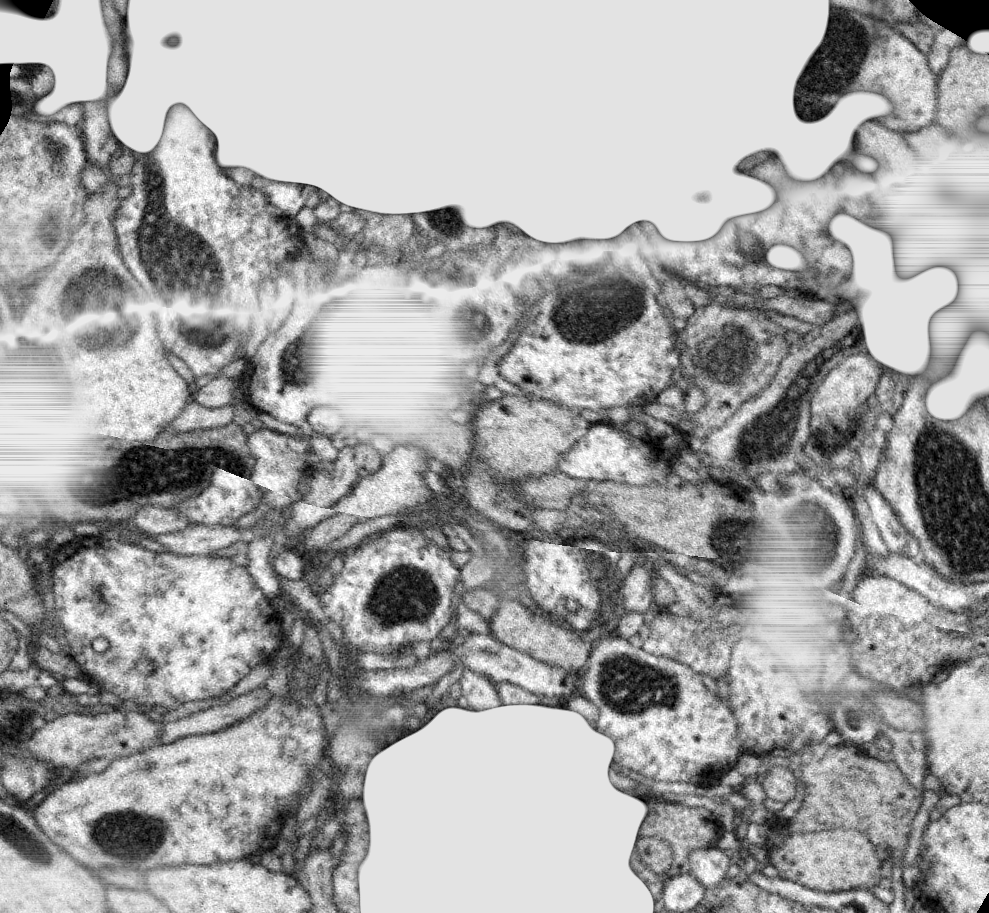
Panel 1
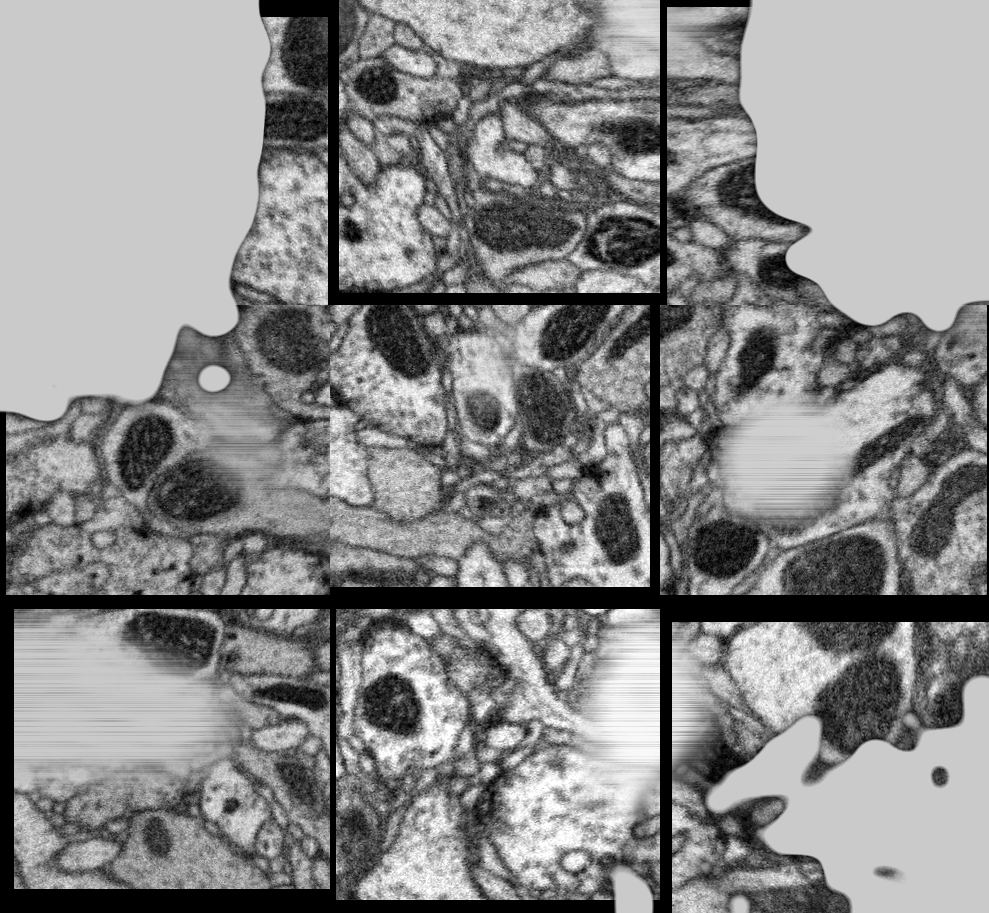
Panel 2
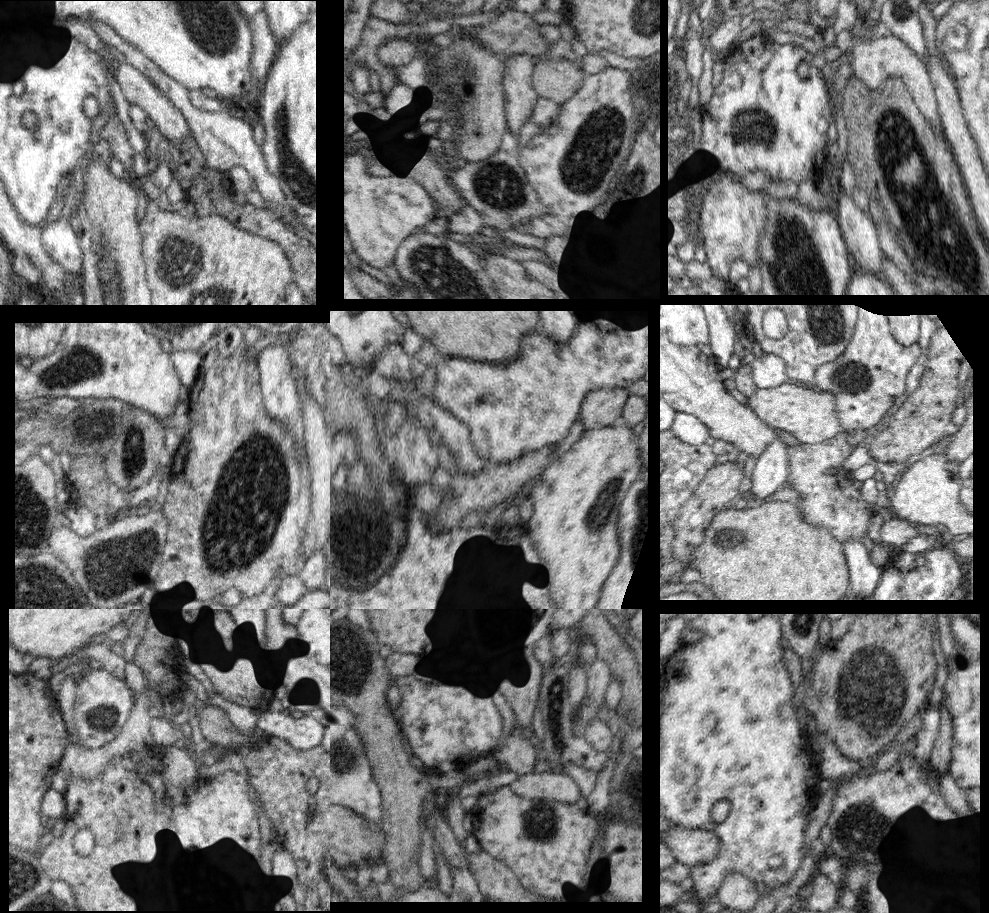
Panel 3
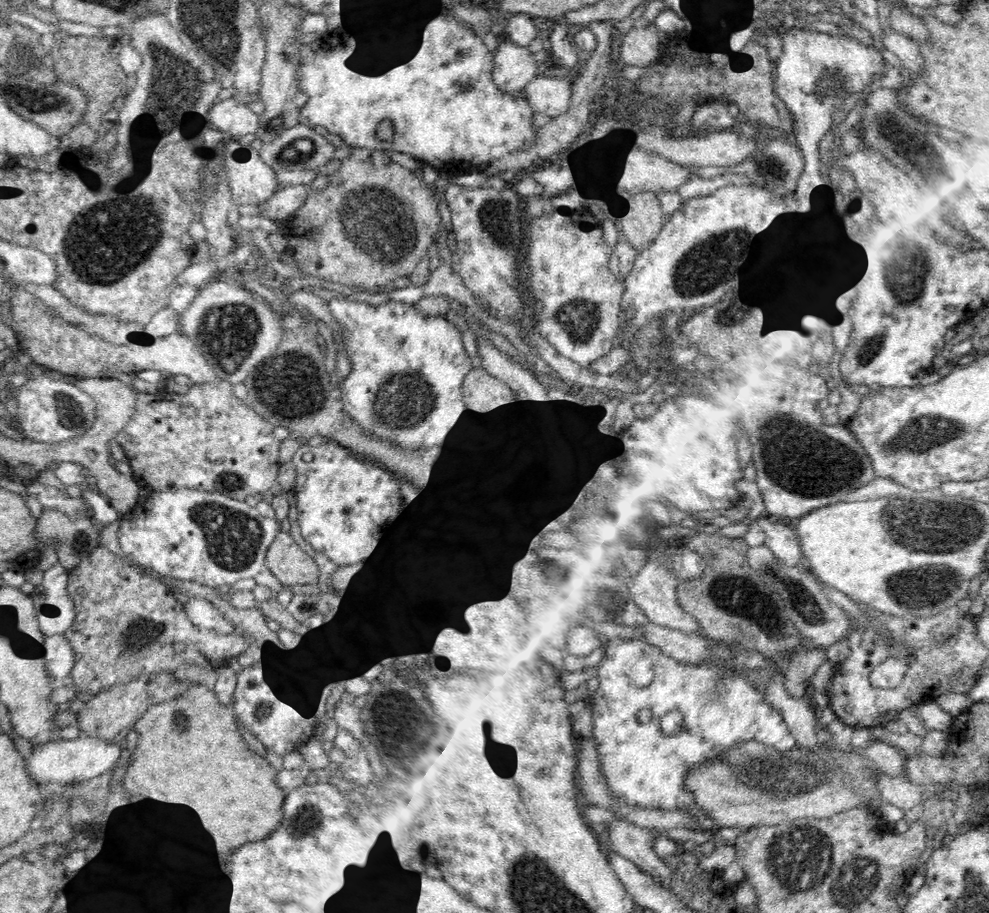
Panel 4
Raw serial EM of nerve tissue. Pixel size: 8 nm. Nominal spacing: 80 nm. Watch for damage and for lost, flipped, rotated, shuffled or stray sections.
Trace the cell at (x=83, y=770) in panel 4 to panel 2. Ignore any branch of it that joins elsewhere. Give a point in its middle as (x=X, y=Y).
(x=99, y=853)

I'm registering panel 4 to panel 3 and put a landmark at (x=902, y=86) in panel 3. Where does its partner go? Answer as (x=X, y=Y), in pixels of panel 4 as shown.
(x=687, y=603)

